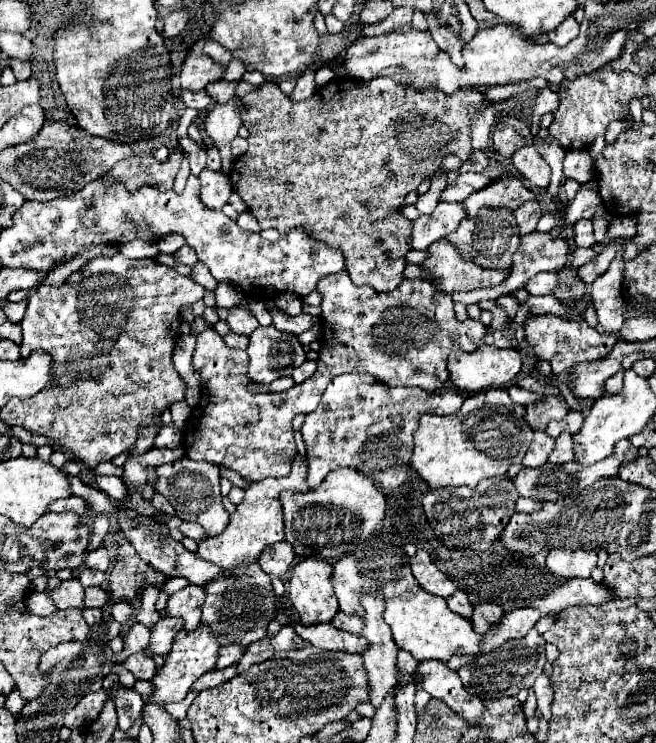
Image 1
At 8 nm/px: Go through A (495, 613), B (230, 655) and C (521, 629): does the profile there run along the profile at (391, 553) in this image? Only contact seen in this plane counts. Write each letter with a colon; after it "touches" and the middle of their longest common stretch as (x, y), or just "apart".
A: touches (474, 628)
B: apart
C: touches (482, 644)

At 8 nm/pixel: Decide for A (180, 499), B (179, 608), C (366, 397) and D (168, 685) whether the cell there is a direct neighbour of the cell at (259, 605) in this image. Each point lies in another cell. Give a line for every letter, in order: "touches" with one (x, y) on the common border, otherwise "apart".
A: touches (222, 530)
B: touches (203, 603)
C: touches (307, 473)
D: touches (213, 632)

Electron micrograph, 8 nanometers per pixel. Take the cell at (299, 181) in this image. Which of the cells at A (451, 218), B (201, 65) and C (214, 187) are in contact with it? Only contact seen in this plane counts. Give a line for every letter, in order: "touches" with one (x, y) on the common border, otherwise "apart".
A: touches (411, 234)
B: apart
C: touches (230, 181)

